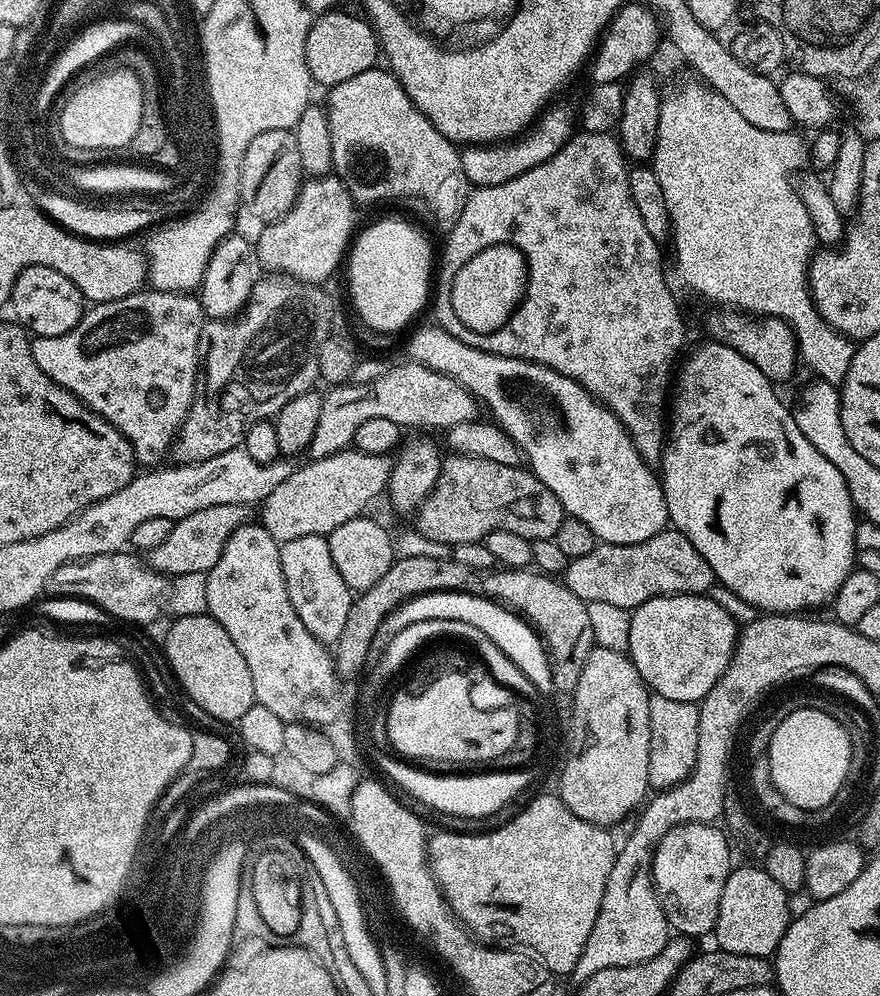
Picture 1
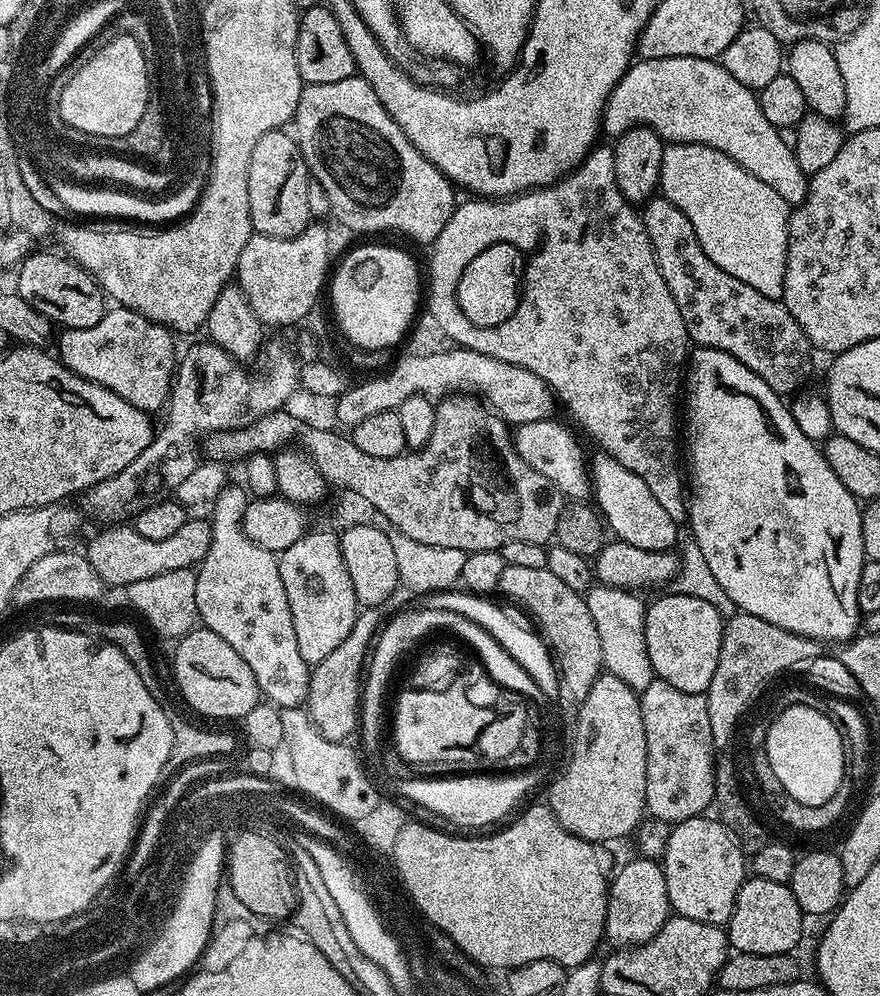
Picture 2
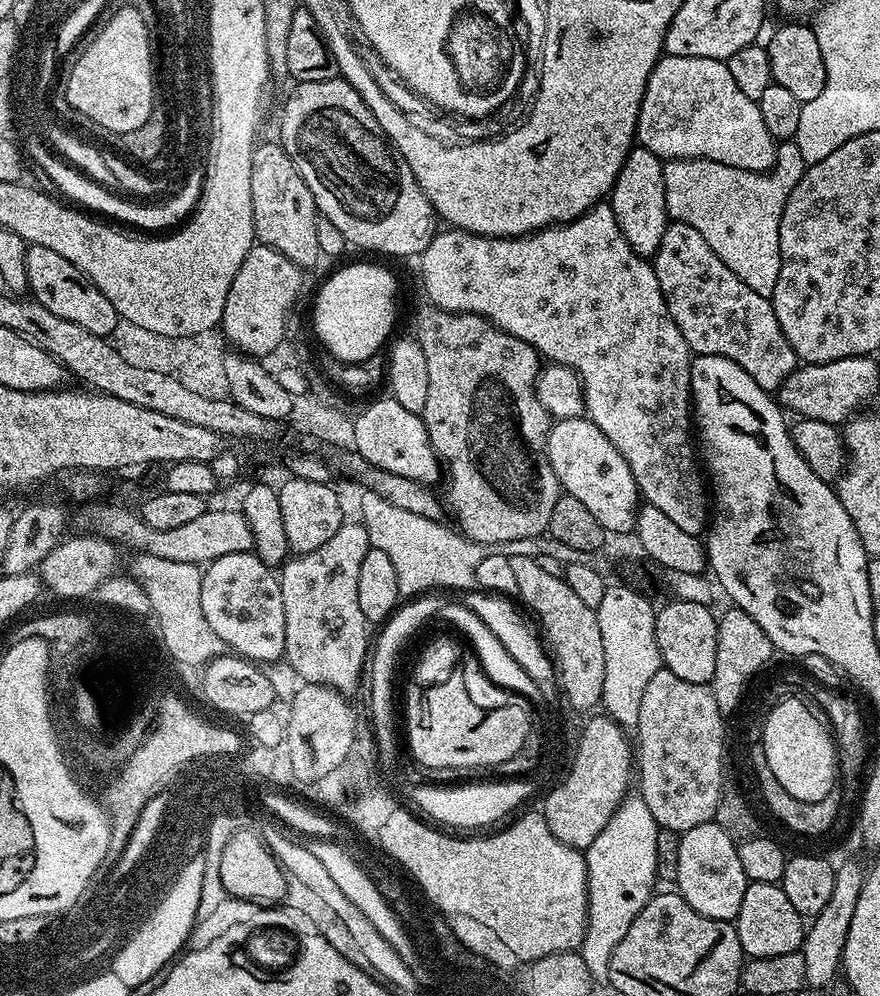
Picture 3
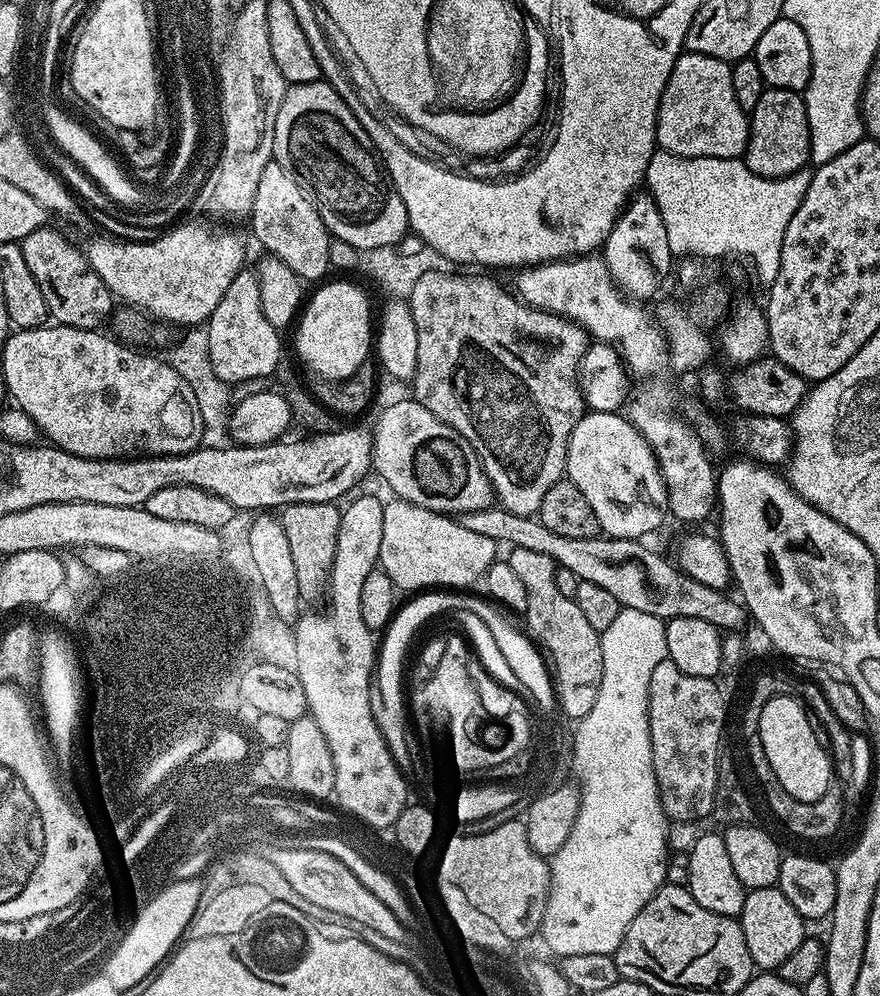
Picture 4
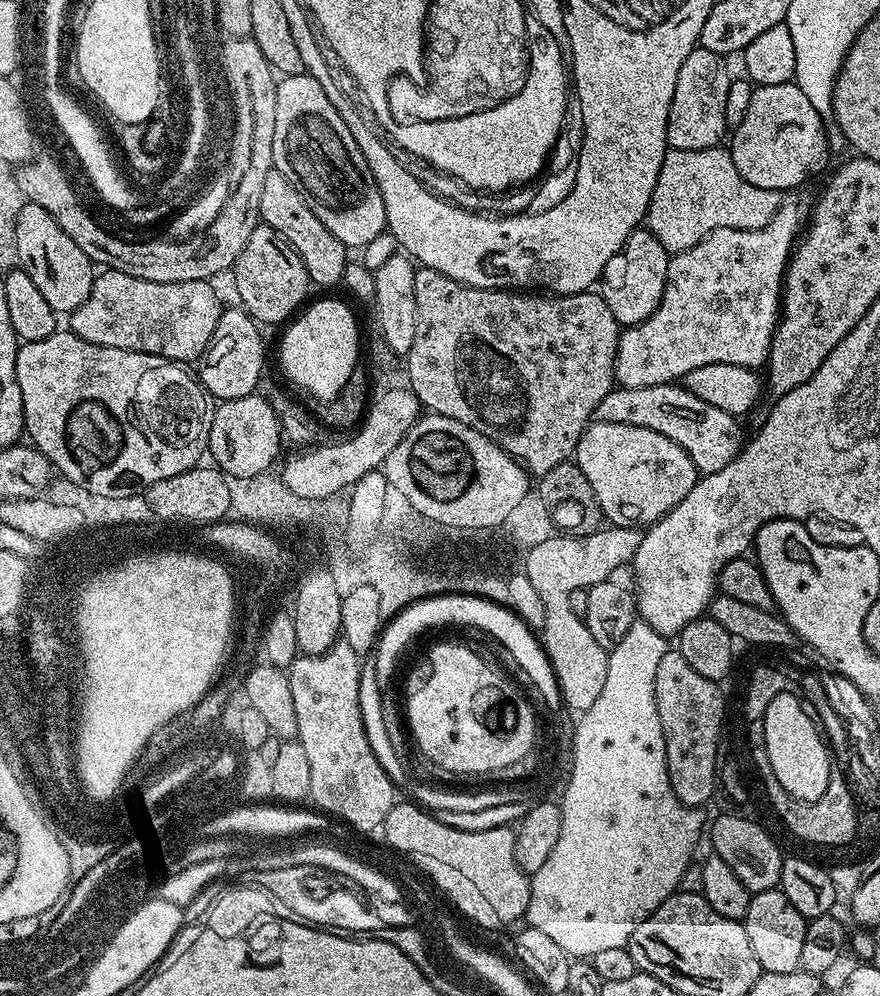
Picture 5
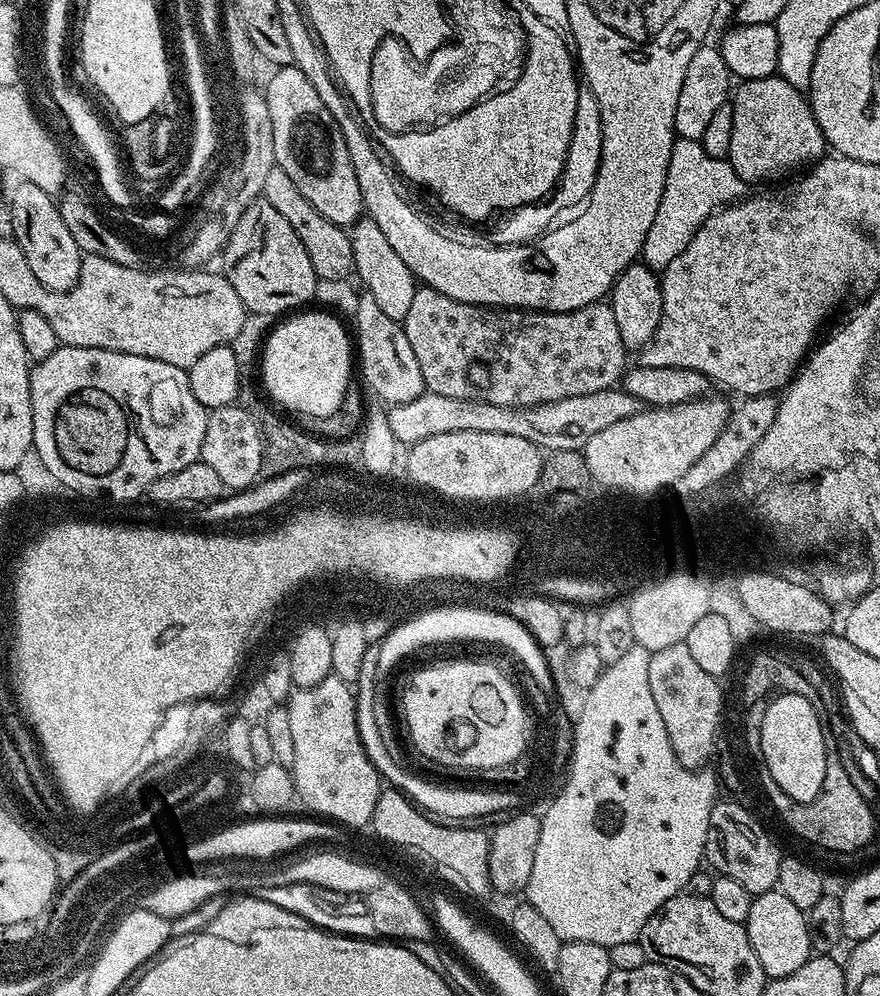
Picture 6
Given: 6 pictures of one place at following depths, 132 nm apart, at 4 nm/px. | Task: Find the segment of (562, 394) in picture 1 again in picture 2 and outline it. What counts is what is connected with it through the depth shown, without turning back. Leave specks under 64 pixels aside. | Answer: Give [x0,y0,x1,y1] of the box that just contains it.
[590,455,677,552]

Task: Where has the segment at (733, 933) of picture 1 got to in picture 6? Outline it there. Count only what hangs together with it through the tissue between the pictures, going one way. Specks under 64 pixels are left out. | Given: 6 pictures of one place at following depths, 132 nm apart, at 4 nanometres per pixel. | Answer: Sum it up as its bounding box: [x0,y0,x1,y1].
[746,890,814,980]

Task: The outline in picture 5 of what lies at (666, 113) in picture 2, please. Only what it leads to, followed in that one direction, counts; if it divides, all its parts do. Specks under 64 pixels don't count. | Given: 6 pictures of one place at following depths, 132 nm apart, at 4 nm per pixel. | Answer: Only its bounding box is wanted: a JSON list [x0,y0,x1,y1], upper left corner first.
[668,46,733,150]

